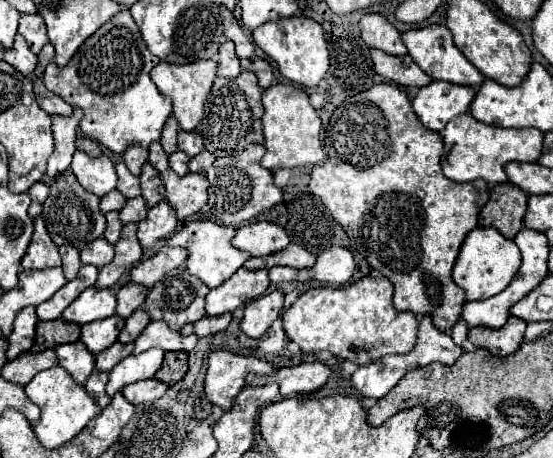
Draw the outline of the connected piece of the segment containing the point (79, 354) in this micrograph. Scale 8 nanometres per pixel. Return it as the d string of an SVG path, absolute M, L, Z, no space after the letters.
M77 341L59 345L55 351L59 357L59 365L65 367L79 385L83 385L95 367L95 357L87 351L87 347L81 341Z

